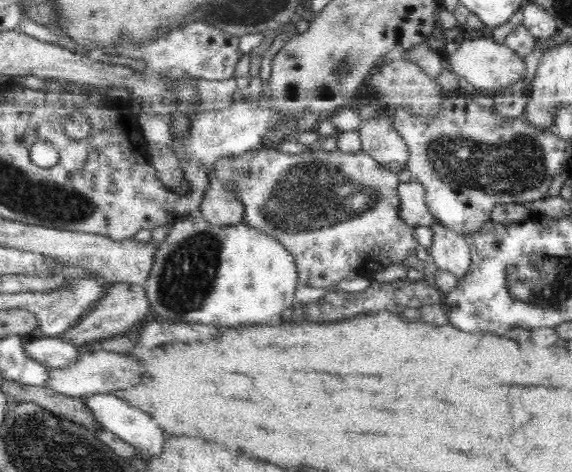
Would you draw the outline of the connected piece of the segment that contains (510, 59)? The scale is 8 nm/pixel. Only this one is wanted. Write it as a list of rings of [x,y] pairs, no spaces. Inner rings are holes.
[[[488,32],[481,37],[466,39],[458,43],[454,54],[444,54],[444,60],[452,72],[464,77],[475,88],[482,89],[487,93],[498,94],[504,87],[518,83],[522,77],[526,77],[524,58],[520,58],[514,50],[504,44],[497,43]]]

